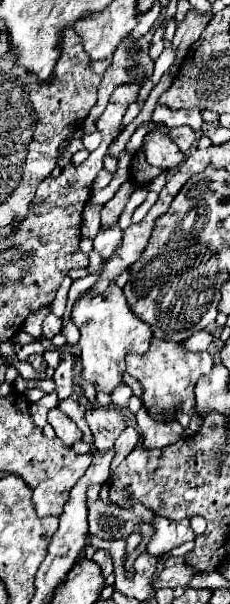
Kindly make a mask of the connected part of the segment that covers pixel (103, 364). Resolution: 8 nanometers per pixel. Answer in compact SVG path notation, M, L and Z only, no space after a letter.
M111 283L103 293L79 297L73 305L71 319L81 331L81 361L83 361L83 377L93 383L97 391L111 393L119 383L125 371L125 355L127 353L145 353L151 345L151 327L143 323L127 305L125 293L121 287Z

